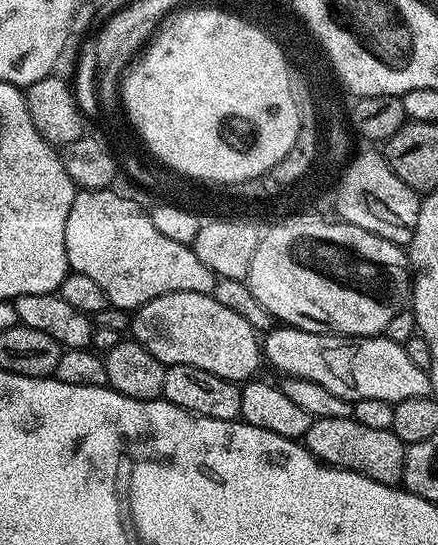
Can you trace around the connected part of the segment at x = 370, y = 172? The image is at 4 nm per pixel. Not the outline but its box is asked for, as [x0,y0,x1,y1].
[341,148,422,248]

